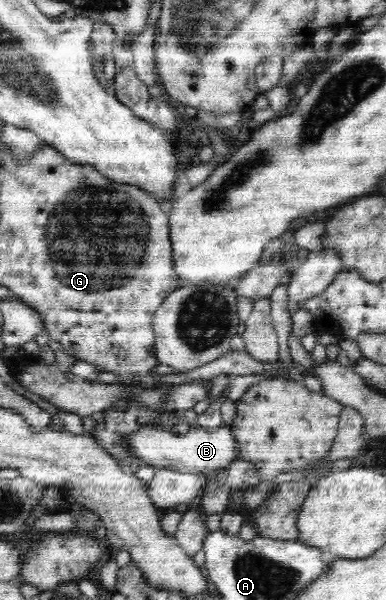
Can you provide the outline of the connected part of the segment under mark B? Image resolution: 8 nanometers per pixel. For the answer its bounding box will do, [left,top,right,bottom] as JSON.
[126,426,236,478]

